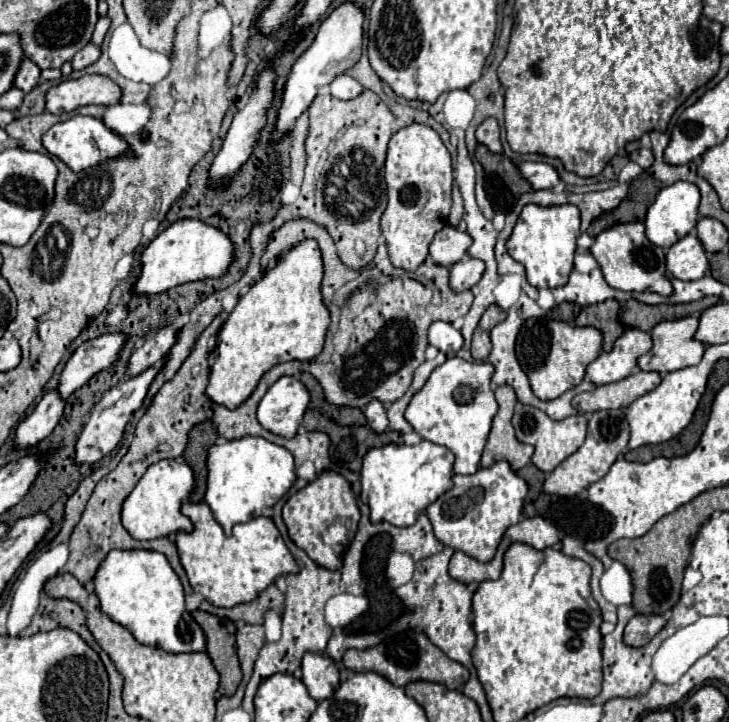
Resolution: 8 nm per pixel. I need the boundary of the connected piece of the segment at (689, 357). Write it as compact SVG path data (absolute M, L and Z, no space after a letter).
M695 316L657 324L651 330L653 348L639 358L639 368L665 374L699 364L705 352L705 344L693 338L697 324L699 320Z

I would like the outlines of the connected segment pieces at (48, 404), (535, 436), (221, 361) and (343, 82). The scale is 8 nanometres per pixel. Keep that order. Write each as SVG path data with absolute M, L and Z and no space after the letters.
M57 390L45 392L41 402L35 406L33 414L19 424L15 434L17 448L29 448L45 440L57 426L63 414L63 408L65 408L65 400Z
M517 404L515 416L513 416L513 428L521 442L535 446L533 464L543 472L551 472L553 468L557 468L557 464L561 464L565 458L569 458L573 452L577 452L577 448L585 442L587 418L583 414L575 414L575 416L569 416L569 418L557 422L557 420L551 420L543 410L539 410L535 406Z
M303 240L281 260L275 264L273 270L265 272L259 282L251 286L251 290L239 298L235 310L227 316L219 336L217 336L217 354L211 364L211 376L207 384L207 396L215 404L221 404L229 410L239 408L257 388L259 380L267 370L281 362L289 360L313 360L325 342L325 332L329 326L329 310L321 300L321 278L323 278L323 260L315 240Z
M339 74L339 76L331 82L329 90L331 90L331 94L333 94L335 98L339 98L339 100L353 100L353 98L361 96L363 86L357 84L357 80L353 80L351 76Z

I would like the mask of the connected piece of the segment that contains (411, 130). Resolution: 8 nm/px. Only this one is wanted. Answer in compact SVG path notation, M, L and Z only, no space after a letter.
M425 124L401 128L389 142L385 162L385 182L389 204L381 218L391 264L403 270L417 270L427 258L433 236L447 224L451 210L453 168L451 156L439 134Z

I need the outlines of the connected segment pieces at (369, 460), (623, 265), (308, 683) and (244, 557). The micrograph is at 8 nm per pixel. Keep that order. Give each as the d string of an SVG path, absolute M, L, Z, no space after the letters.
M423 440L417 446L387 444L371 448L363 458L361 468L361 498L367 500L371 522L389 522L395 526L415 524L417 516L427 510L441 494L453 488L455 456L445 446Z
M641 222L617 224L601 232L591 246L591 254L599 262L599 268L607 284L617 290L631 290L631 292L649 290L661 296L673 294L673 284L667 278L667 268L665 268L665 250L659 246L651 246L651 242L645 236L645 226Z
M313 652L305 654L301 670L303 670L301 680L303 680L309 696L317 702L333 696L333 692L341 684L337 666L325 654L313 654Z
M185 502L181 512L195 524L191 534L177 532L177 550L181 564L193 590L213 606L233 608L237 604L245 604L249 600L255 600L279 576L299 572L299 566L295 564L271 518L259 516L245 524L237 524L233 534L225 536L223 528L215 522L211 508L205 502Z

